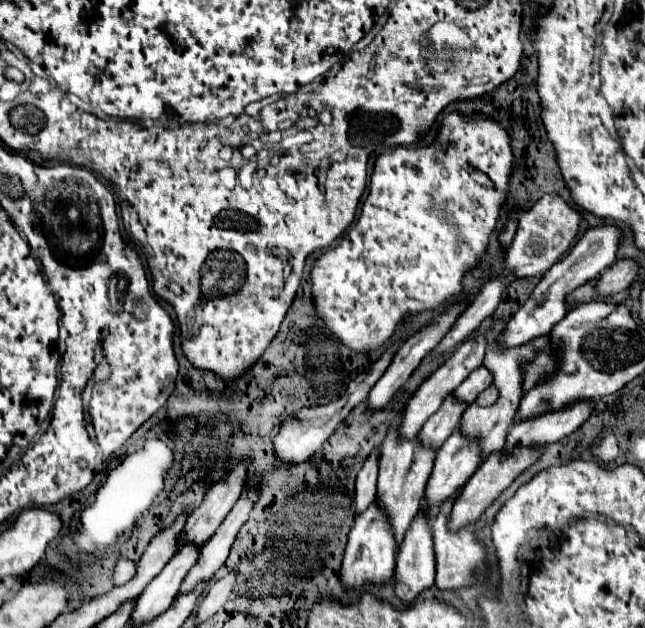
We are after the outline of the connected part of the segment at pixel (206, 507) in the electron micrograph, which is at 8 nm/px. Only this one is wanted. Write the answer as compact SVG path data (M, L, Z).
M238 464L224 480L216 482L206 492L204 502L188 516L184 524L184 536L180 536L180 544L184 544L184 540L196 540L196 544L200 544L202 548L240 498L242 484L244 484L244 466Z

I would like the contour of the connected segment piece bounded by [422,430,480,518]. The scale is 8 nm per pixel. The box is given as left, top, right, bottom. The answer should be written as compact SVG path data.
M456 430L438 450L422 502L422 510L428 512L428 518L434 518L440 504L444 504L444 500L448 500L456 490L464 488L476 472L480 464L476 450L476 444L468 442Z

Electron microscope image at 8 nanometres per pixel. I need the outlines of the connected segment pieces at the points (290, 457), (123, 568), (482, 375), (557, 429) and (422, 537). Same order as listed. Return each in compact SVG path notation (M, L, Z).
M398 344L392 346L392 348L388 348L388 350L382 354L382 358L380 358L378 362L374 362L366 372L358 374L358 376L350 382L346 394L344 394L340 400L330 402L330 404L324 404L324 406L300 408L300 410L296 410L292 416L288 416L288 418L282 422L280 432L276 434L276 438L274 438L274 442L272 442L274 458L280 462L280 466L286 466L286 468L288 468L288 466L302 464L304 460L310 460L310 456L312 456L316 450L322 448L322 444L330 438L330 434L336 430L336 426L350 414L350 410L352 410L356 404L360 404L360 402L366 400L370 388L372 388L372 386L376 384L376 380L384 374L384 370L388 368L388 364L390 364L390 360L392 360L392 356L394 356L396 350L398 350Z
M118 560L116 568L114 568L114 586L122 586L126 584L132 576L136 574L136 566L132 560Z
M476 368L456 390L454 390L454 400L460 400L460 404L472 404L476 396L492 384L492 374L486 368Z
M576 402L560 412L550 412L514 424L508 432L504 450L510 452L516 446L544 448L548 444L554 444L580 428L580 424L586 422L586 418L590 416L592 406L592 402Z
M420 512L414 522L410 524L402 546L398 548L396 556L396 574L394 574L394 592L400 600L410 602L416 600L418 594L428 590L434 584L434 548L430 538L430 524L428 518Z

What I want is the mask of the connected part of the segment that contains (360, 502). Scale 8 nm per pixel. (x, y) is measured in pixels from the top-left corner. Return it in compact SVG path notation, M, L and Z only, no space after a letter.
M374 450L356 476L356 516L360 516L360 512L364 512L364 508L368 508L368 504L372 504L372 500L376 498L376 478L378 456Z

